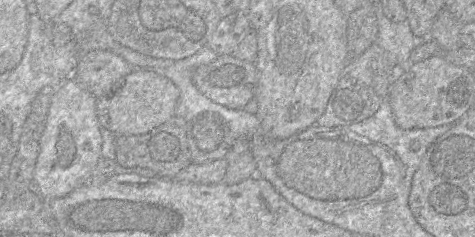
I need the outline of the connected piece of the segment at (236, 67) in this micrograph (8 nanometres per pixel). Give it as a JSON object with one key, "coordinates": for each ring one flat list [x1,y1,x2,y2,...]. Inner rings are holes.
{"coordinates":[[226,54,197,67,192,79,211,101,230,109,243,109,255,96,257,69,255,63]]}

